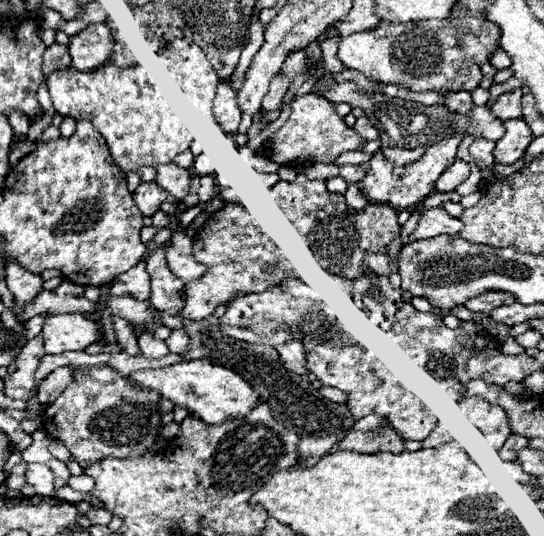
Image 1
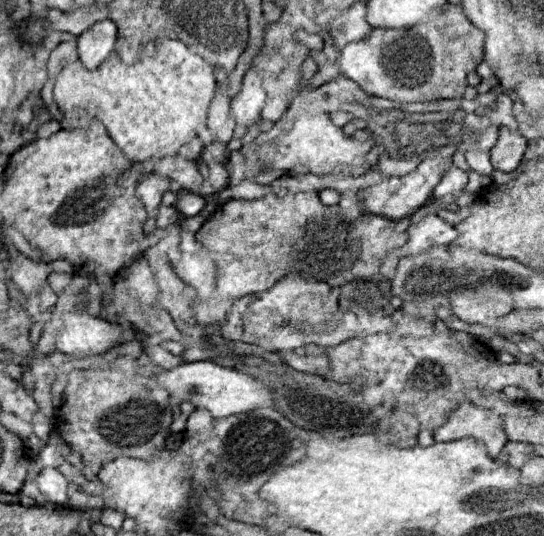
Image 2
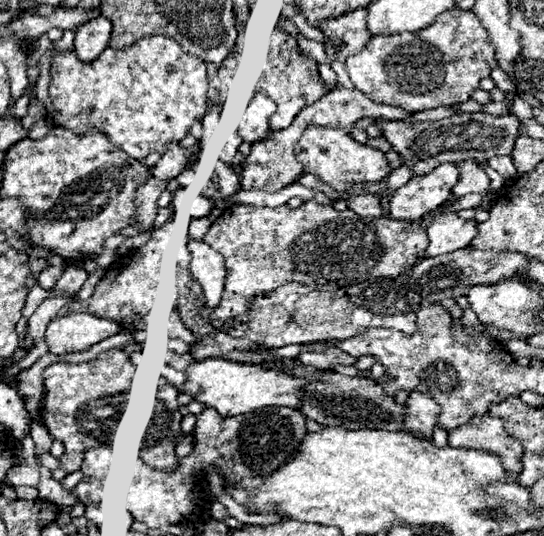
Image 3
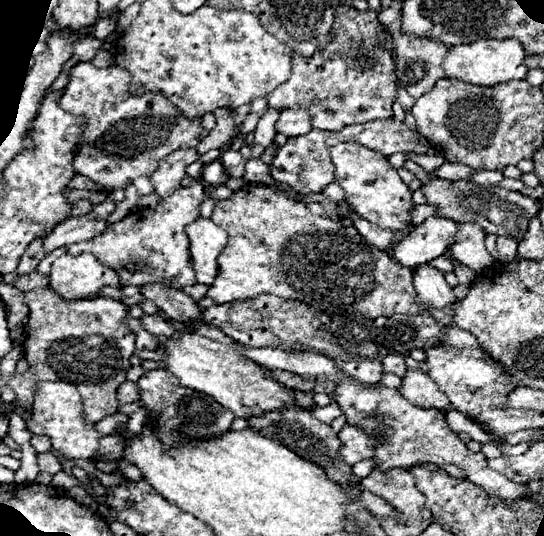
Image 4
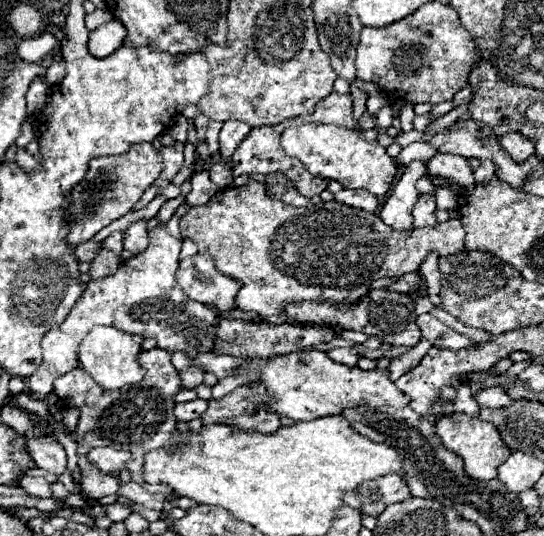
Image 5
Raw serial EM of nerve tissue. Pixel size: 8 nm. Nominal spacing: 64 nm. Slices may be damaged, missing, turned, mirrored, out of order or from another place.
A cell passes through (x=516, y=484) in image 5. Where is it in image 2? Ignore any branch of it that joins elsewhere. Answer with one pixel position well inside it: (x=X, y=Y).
(x=515, y=454)

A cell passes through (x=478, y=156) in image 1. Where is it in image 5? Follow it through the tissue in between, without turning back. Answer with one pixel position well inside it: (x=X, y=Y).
(x=485, y=174)

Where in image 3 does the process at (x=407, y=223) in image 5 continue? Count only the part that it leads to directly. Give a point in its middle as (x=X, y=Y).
(x=425, y=194)

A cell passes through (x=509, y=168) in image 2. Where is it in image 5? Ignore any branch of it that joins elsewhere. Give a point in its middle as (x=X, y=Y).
(x=521, y=149)

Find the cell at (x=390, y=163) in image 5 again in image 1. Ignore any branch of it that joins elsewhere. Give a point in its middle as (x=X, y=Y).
(x=314, y=134)

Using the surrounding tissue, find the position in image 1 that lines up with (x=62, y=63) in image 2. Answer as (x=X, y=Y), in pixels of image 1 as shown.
(x=56, y=63)

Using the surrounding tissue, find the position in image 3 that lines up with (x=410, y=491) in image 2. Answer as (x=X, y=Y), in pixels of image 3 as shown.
(x=424, y=495)

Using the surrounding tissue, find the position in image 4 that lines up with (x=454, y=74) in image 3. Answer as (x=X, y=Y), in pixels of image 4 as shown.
(x=502, y=142)

